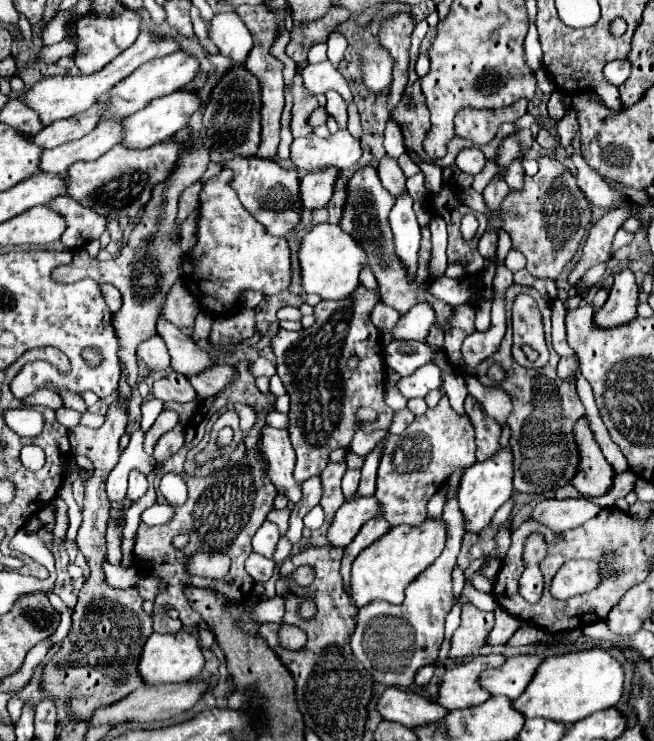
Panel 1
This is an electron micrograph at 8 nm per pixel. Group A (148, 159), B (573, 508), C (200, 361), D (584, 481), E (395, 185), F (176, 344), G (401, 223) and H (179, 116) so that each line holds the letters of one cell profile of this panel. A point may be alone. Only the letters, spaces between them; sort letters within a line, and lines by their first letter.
A
B
C F
D
E
G
H

